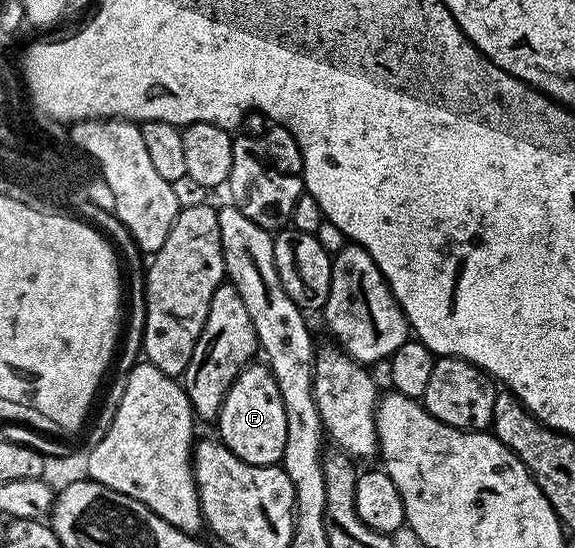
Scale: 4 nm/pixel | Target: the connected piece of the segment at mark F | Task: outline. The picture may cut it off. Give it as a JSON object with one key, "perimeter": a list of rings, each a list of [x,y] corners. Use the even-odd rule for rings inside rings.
{"perimeter":[[[252,362],[233,381],[219,411],[217,426],[218,438],[234,455],[241,457],[241,461],[274,467],[282,460],[287,432],[285,405],[281,401],[277,381],[266,362]]]}

